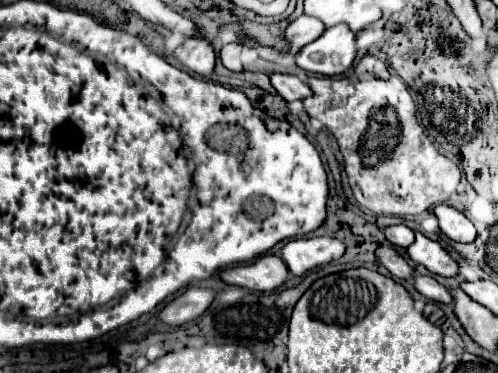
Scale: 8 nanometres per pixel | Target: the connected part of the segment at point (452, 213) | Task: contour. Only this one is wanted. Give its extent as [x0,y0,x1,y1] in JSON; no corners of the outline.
[434,205,476,243]

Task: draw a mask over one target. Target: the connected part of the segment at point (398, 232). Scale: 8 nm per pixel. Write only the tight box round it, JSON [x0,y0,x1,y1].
[384,225,414,247]

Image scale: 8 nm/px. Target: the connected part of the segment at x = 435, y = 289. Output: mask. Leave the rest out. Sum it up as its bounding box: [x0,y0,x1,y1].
[412,273,452,303]

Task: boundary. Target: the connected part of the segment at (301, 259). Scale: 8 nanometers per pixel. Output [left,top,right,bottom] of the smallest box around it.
[278,237,344,275]

